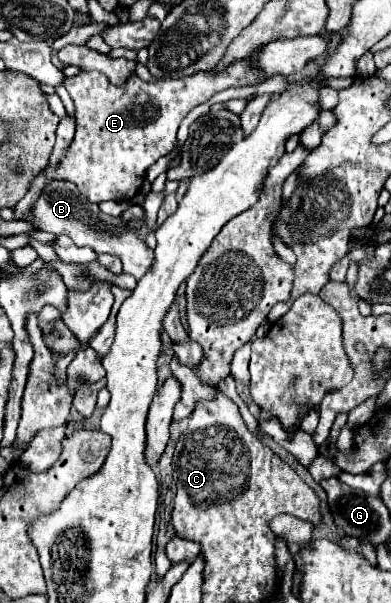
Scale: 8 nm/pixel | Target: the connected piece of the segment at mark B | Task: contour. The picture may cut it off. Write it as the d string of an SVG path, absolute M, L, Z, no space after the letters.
M51 181L33 203L27 219L31 223L37 223L35 227L41 231L69 235L77 247L91 247L97 255L117 255L123 261L123 273L129 273L135 279L141 279L153 263L153 251L147 249L145 241L141 241L129 225L125 225L119 217L109 217L101 213L99 207L95 203L89 203L69 181Z

